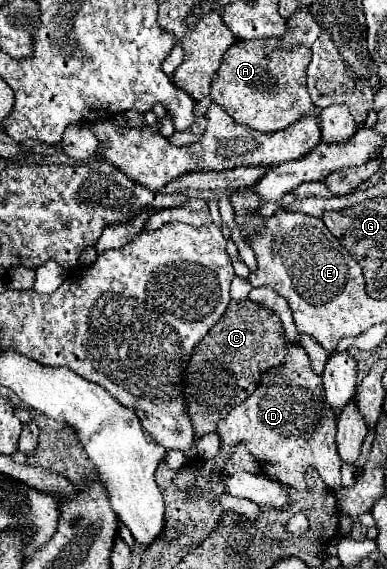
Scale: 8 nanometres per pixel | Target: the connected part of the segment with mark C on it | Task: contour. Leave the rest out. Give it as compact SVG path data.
M250 299L232 301L222 319L194 347L186 367L186 403L196 433L216 431L218 421L254 393L264 371L284 365L284 357L286 337L280 317Z

